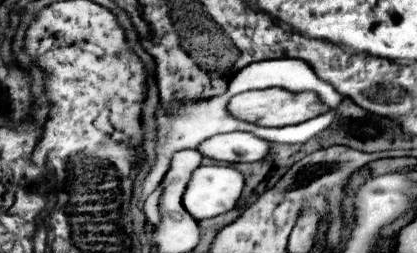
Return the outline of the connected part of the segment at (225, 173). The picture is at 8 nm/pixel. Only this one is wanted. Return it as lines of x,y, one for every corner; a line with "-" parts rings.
230,165
198,167
184,193
184,207
194,219
208,219
234,209
244,189
244,175

